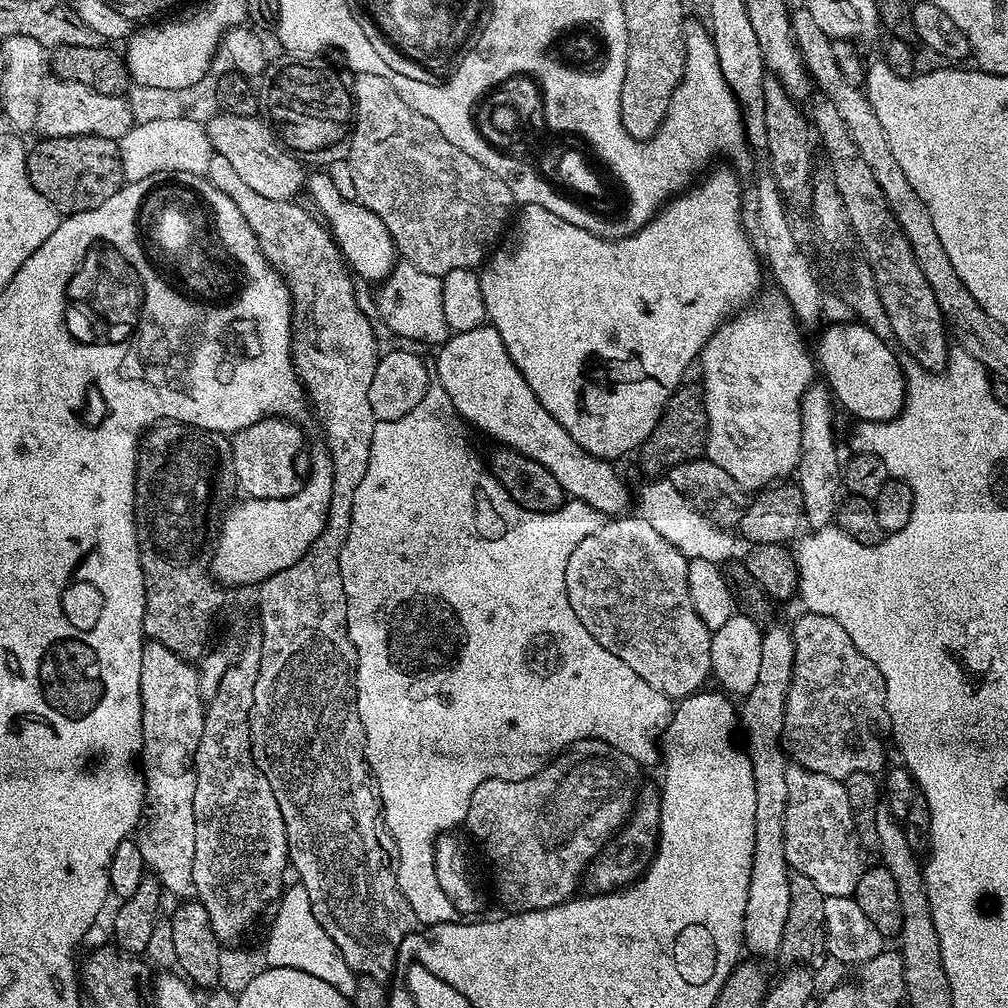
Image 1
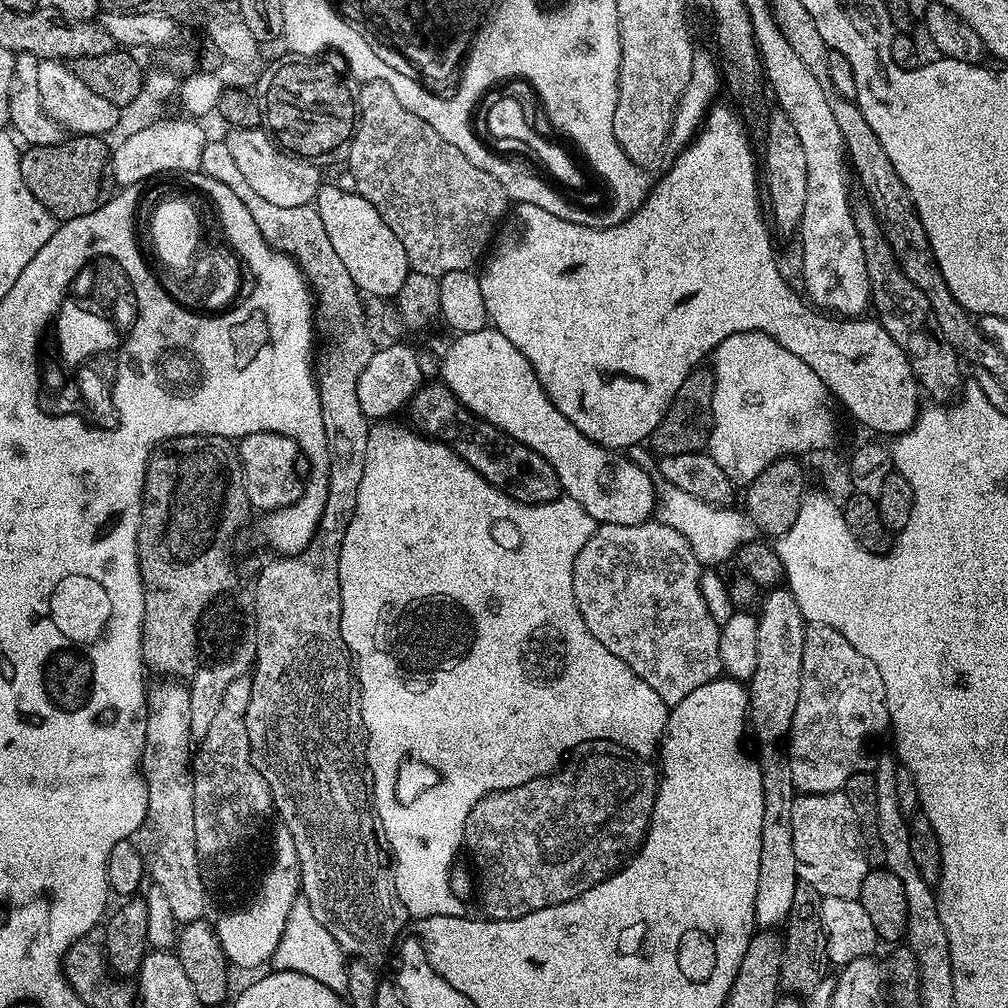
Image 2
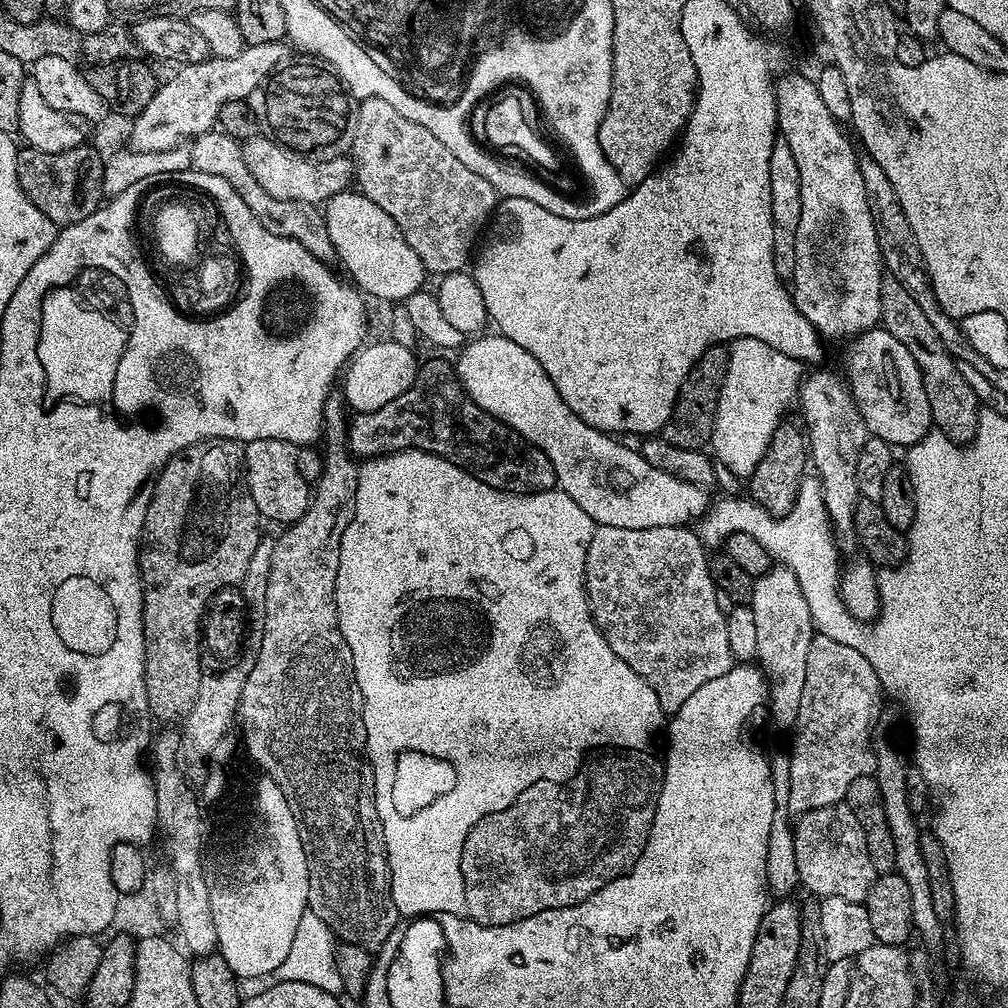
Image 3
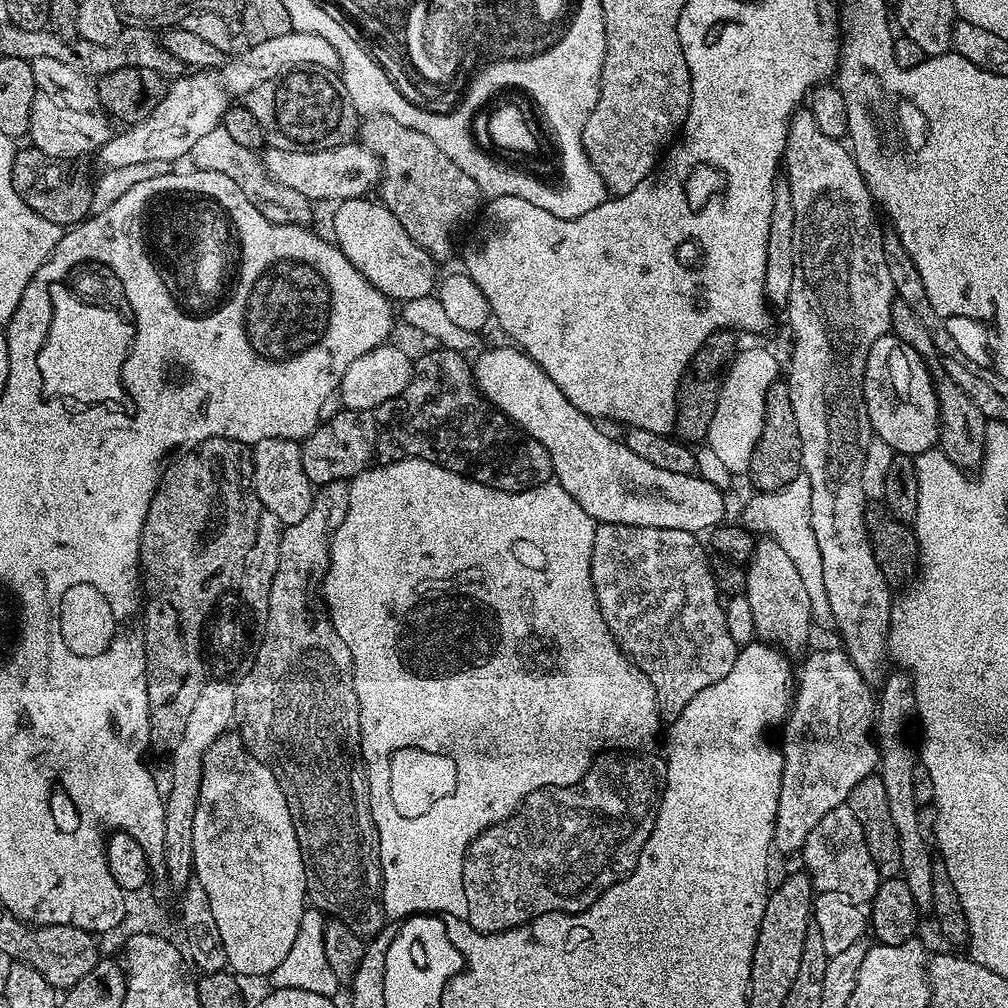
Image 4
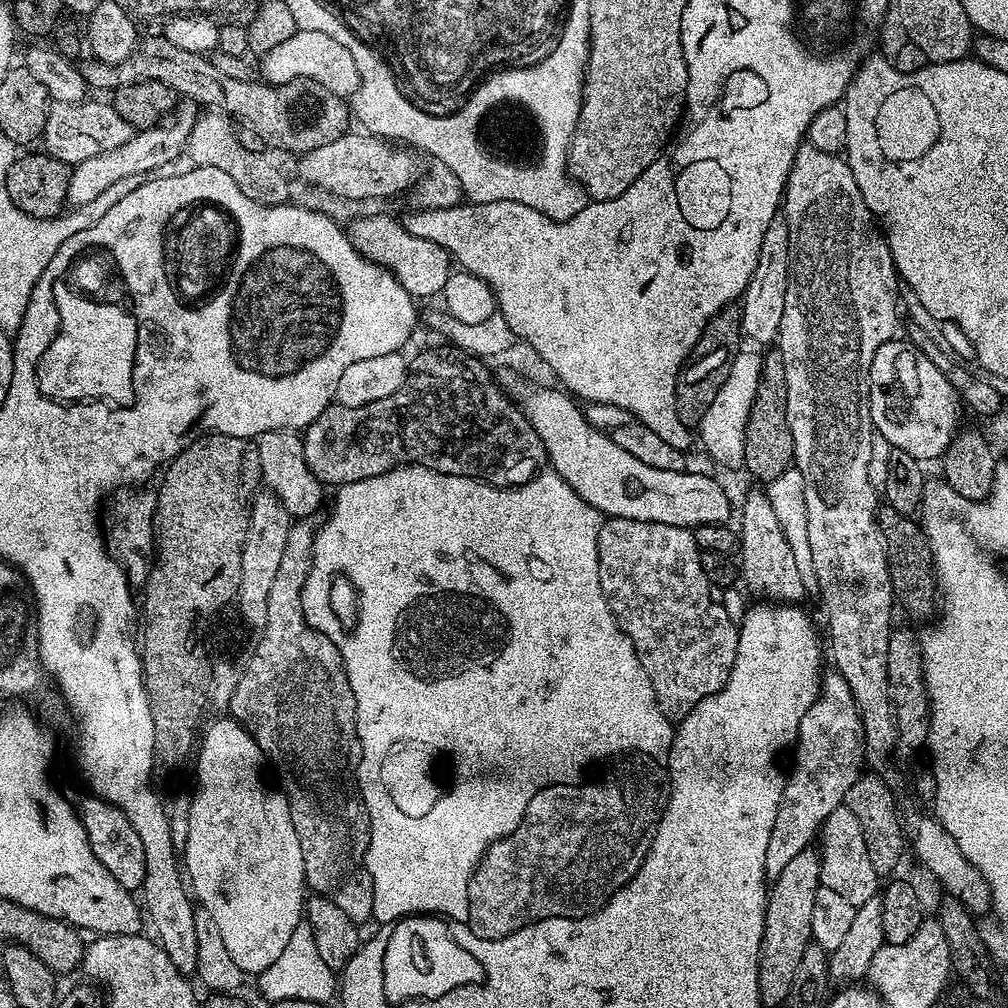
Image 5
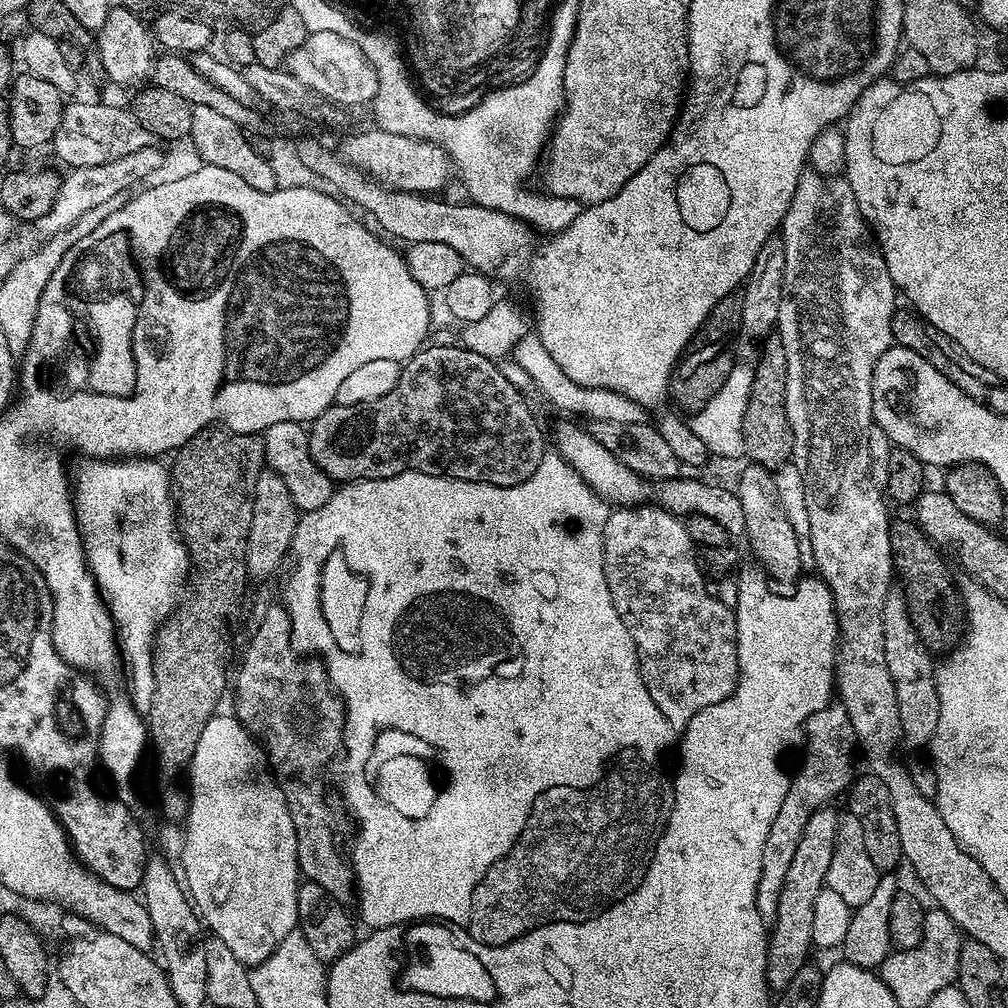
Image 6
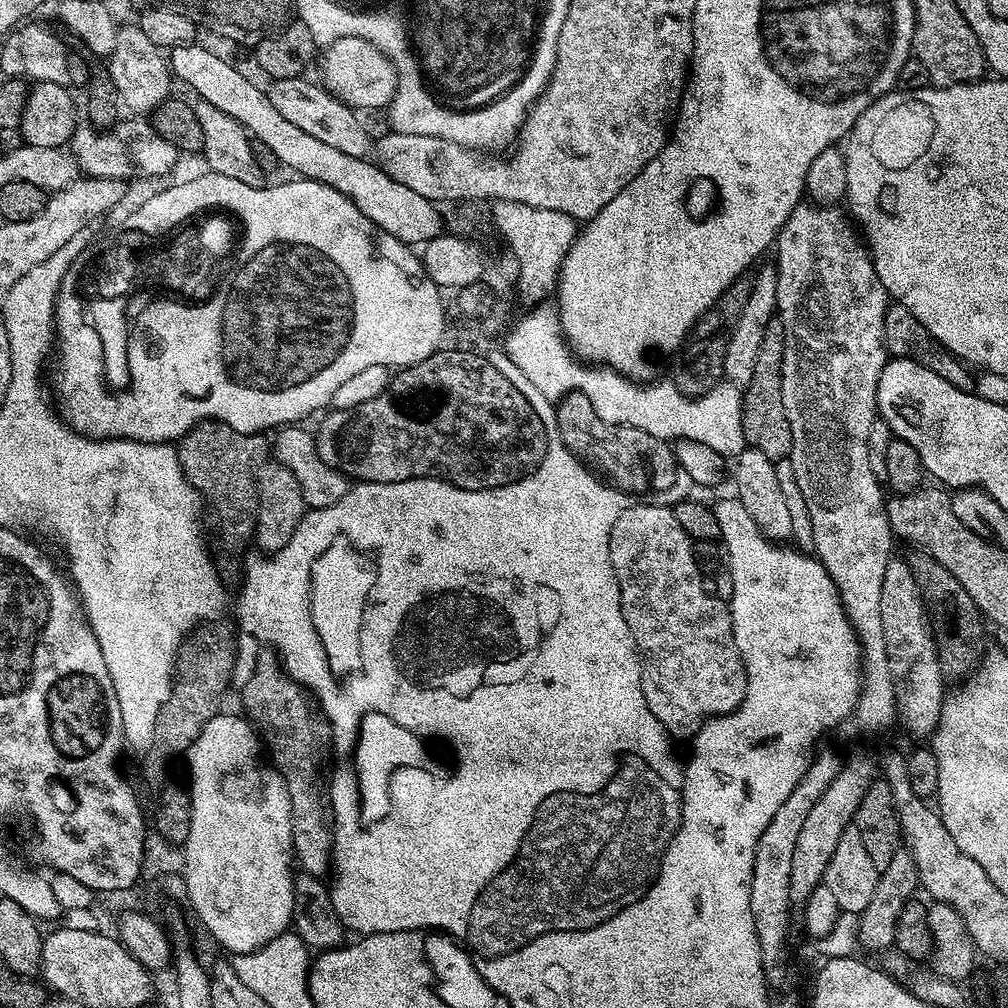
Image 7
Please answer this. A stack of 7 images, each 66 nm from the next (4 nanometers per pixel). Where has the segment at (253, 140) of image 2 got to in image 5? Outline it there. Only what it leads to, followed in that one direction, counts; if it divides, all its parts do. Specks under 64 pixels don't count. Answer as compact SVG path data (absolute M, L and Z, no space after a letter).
M349 131L342 138L334 138L334 142L326 142L326 146L303 153L299 157L301 178L344 200L380 200L383 196L396 196L411 189L422 172L411 156L413 153L387 139L355 131Z

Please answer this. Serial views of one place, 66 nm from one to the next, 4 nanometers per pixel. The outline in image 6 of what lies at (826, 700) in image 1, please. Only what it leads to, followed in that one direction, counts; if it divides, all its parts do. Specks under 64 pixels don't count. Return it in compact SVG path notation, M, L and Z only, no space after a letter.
M833 702L827 704L825 708L817 708L802 729L803 744L804 761L791 777L787 787L788 793L782 802L782 810L778 810L778 818L774 818L766 842L760 846L762 872L758 874L756 905L758 914L766 922L776 919L778 898L782 895L786 873L791 860L794 859L798 838L802 838L802 830L806 830L806 822L810 822L810 816L819 808L829 807L835 796L843 797L854 779L852 752L854 756L858 745L854 726L850 726L850 718L843 704Z

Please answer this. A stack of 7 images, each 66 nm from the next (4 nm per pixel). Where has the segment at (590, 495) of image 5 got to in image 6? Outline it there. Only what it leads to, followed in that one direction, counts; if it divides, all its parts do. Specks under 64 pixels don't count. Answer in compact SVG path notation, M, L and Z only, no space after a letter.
M564 418L556 428L555 451L560 453L560 457L580 475L582 482L590 486L607 500L609 505L621 508L635 508L647 505L655 501L665 512L672 512L681 518L689 516L705 516L714 518L714 522L722 522L722 526L729 534L729 537L738 538L744 536L744 519L742 518L742 502L738 502L735 491L731 487L719 488L716 484L703 484L700 480L661 480L655 484L651 480L643 479L634 470L630 470L602 442L593 438L591 431L587 427L579 428L577 422L572 418Z

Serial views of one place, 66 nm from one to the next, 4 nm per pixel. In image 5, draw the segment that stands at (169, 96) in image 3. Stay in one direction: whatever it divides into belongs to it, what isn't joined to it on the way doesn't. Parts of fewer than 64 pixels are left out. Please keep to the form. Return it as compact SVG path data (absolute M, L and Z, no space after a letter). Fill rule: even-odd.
M298 30L292 37L264 54L259 62L261 62L260 68L258 64L259 75L261 72L264 75L261 77L272 86L290 84L294 80L310 80L314 84L326 86L326 90L330 90L335 96L351 98L360 85L358 66L354 66L354 57L350 55L350 50L346 50L346 46L342 46L339 42L334 42L330 34L318 34L318 30ZM192 102L177 103L174 111L165 116L159 124L137 131L128 142L118 146L117 149L107 150L106 153L100 153L97 157L88 158L75 165L72 168L72 177L68 187L68 204L79 206L86 202L94 202L94 198L98 198L98 194L102 194L102 190L106 190L121 178L131 176L144 178L157 170L164 170L172 166L176 159L185 155L190 130L194 130L194 122L198 115L198 108L196 108L197 105Z

